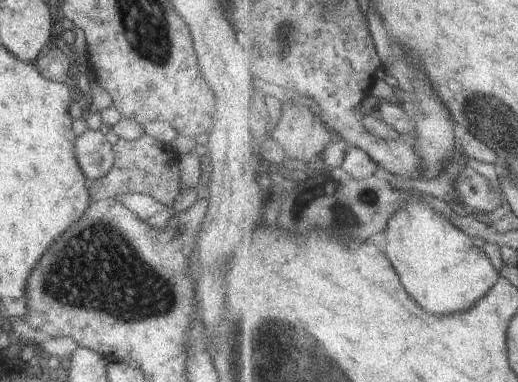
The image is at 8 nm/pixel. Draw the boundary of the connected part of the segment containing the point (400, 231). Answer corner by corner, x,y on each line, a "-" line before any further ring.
410,190
410,199
402,207
398,215
392,217
388,227
388,257
394,263
396,271
404,279
408,293
424,307
430,315
454,315
476,306
490,294
490,291
500,281
500,271
496,271
494,263
486,255
482,247
476,246
474,239
460,227
452,224
445,213
434,210
431,203
414,198
420,191

